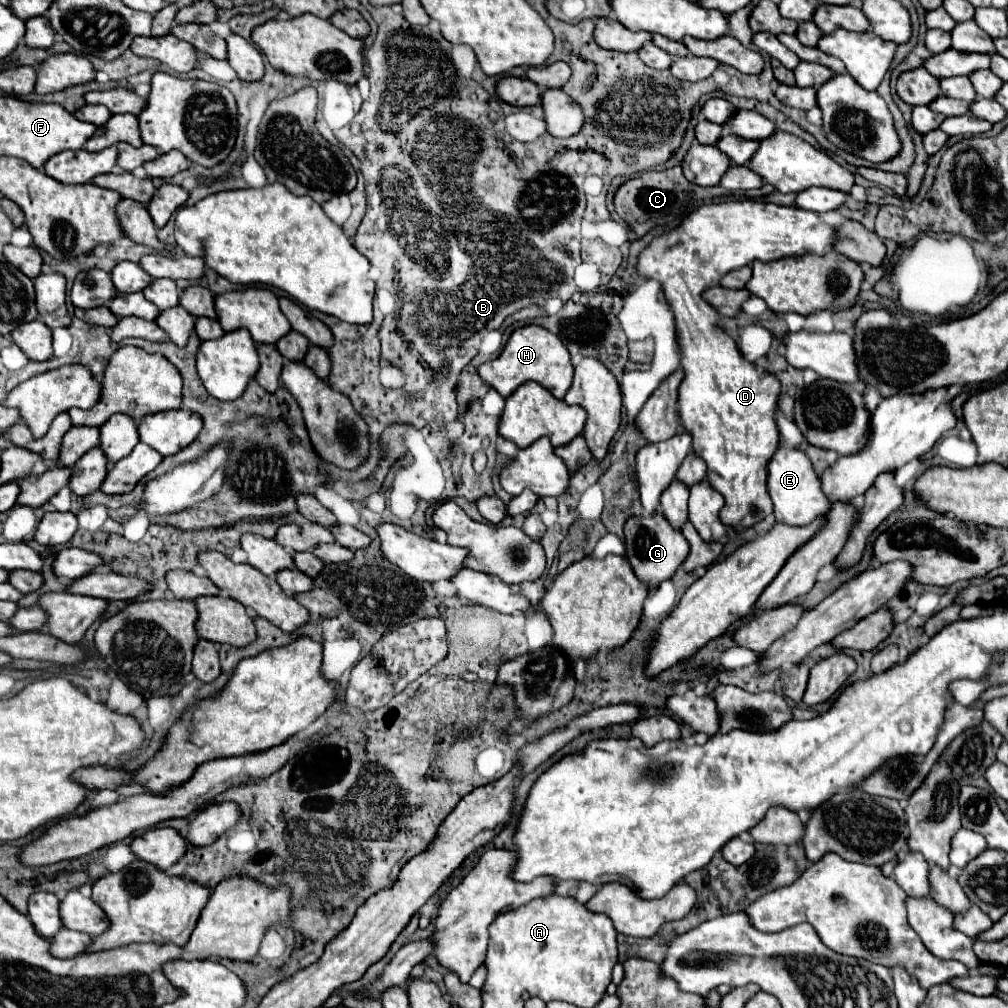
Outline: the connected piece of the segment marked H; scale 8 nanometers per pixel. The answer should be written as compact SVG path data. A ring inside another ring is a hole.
M524 326L524 328L514 330L514 334L510 336L502 354L496 360L484 362L478 368L478 376L484 380L484 384L494 388L504 398L508 398L524 382L534 380L534 382L542 384L548 392L552 392L556 398L562 400L566 396L566 390L570 388L572 374L574 374L574 368L572 368L566 346L562 344L562 340L558 336L550 334L548 330L544 330L540 326Z

